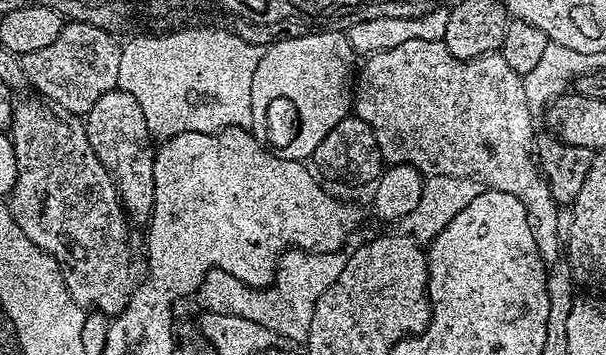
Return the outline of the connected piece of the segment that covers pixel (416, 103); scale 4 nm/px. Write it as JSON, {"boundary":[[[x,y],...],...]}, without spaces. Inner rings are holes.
{"boundary":[[[405,40],[405,44],[372,54],[364,62],[367,63],[364,66],[362,63],[353,86],[353,114],[373,128],[384,163],[412,166],[424,176],[478,178],[490,189],[517,196],[527,209],[537,252],[544,263],[558,263],[561,258],[561,206],[551,195],[549,184],[539,169],[537,133],[531,119],[533,111],[526,102],[524,75],[513,72],[513,68],[505,64],[502,53],[458,59],[449,52],[444,41]]]}

